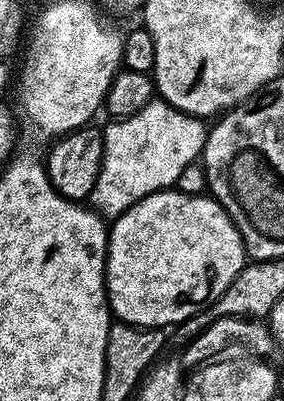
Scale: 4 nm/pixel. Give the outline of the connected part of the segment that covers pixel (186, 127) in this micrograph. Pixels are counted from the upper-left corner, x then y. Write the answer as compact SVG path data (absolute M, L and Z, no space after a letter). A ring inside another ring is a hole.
M156 100L137 116L124 122L112 121L103 134L103 158L173 158L173 166L196 165L207 146L209 126L204 119L183 114L169 103Z

